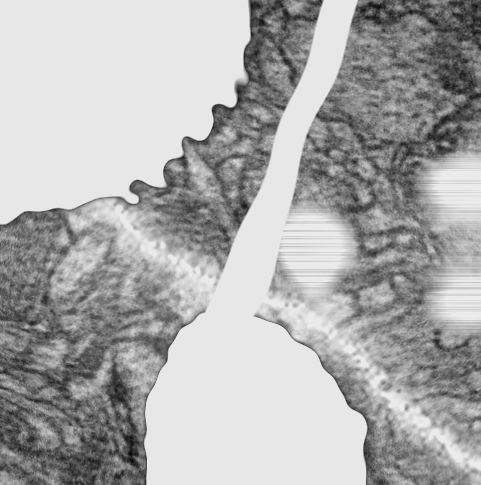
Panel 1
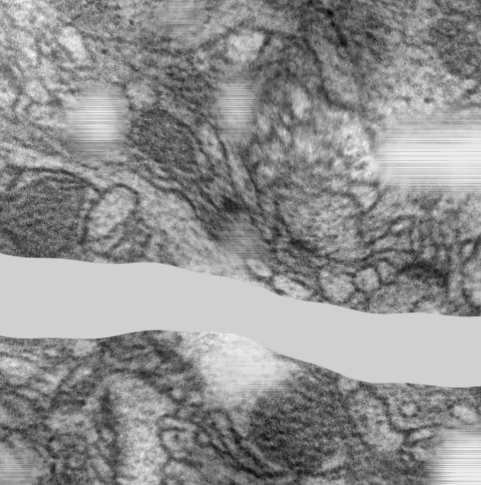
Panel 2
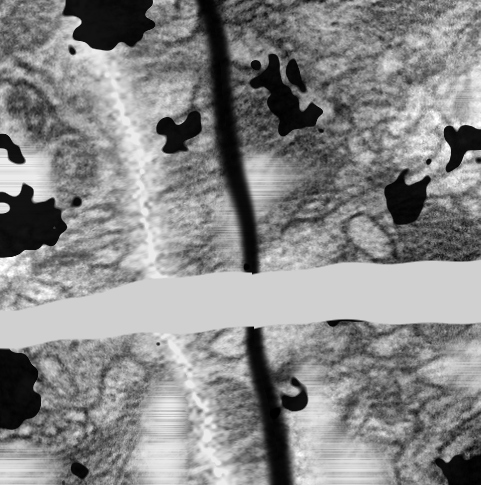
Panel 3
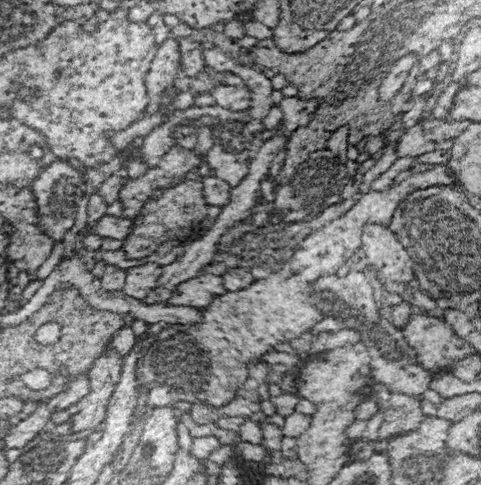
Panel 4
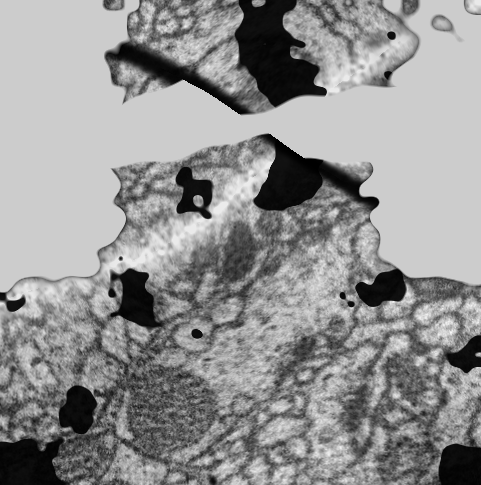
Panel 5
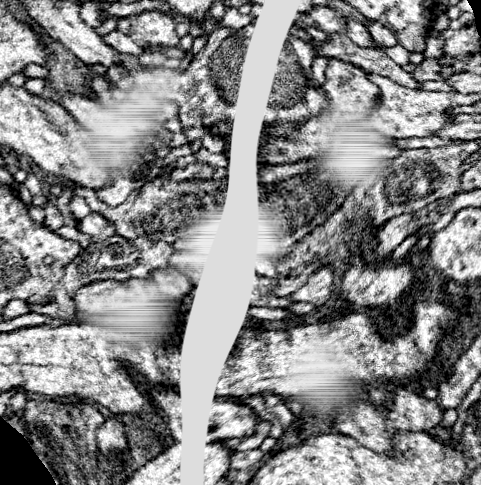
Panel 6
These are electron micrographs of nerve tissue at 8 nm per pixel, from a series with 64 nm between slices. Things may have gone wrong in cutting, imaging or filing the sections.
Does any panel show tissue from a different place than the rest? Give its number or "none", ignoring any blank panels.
6

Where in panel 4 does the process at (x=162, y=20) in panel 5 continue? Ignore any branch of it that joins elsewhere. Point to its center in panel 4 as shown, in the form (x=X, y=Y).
(x=191, y=60)

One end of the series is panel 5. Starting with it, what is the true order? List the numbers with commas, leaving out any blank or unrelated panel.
5, 3, 2, 1, 4

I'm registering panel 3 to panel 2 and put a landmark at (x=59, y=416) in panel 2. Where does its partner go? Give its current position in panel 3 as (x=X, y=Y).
(x=393, y=419)

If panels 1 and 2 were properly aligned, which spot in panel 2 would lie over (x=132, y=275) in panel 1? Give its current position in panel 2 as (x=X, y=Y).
(x=156, y=239)

